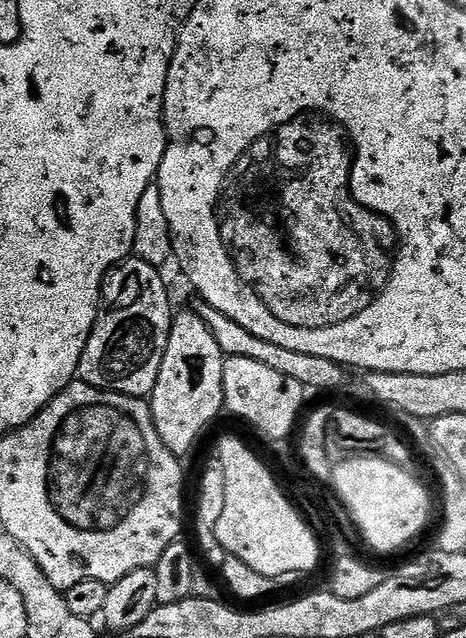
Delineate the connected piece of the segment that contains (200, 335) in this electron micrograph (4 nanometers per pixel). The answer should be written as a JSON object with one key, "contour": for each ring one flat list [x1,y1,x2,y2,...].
{"contour":[[178,311,174,315,163,366,159,366,159,378,151,397,155,430,159,438,163,438,163,446,167,446,174,456,185,458,204,434,205,427,223,412,223,366,226,359,225,352,219,350,219,342,215,342,215,334,211,334,207,322,203,322,196,311]]}

